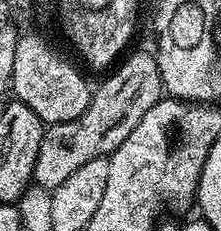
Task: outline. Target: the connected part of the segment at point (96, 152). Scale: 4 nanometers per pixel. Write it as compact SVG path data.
M150 50L131 53L132 51L107 75L112 74L100 87L94 88L89 109L85 109L81 117L50 124L44 130L35 166L36 184L40 183L46 189L60 187L65 177L69 177L69 173L77 173L85 161L110 157L117 145L121 145L121 141L133 133L137 121L141 121L141 117L153 109L158 99L164 98L163 78L154 54Z

